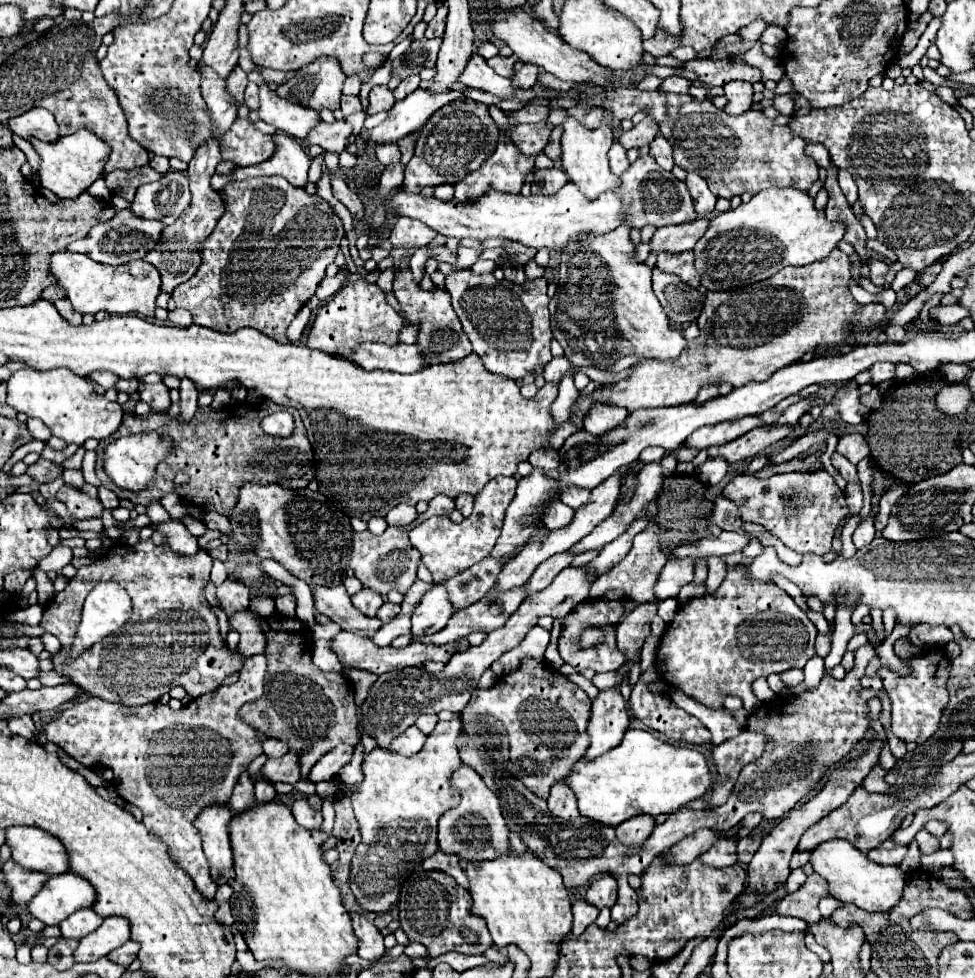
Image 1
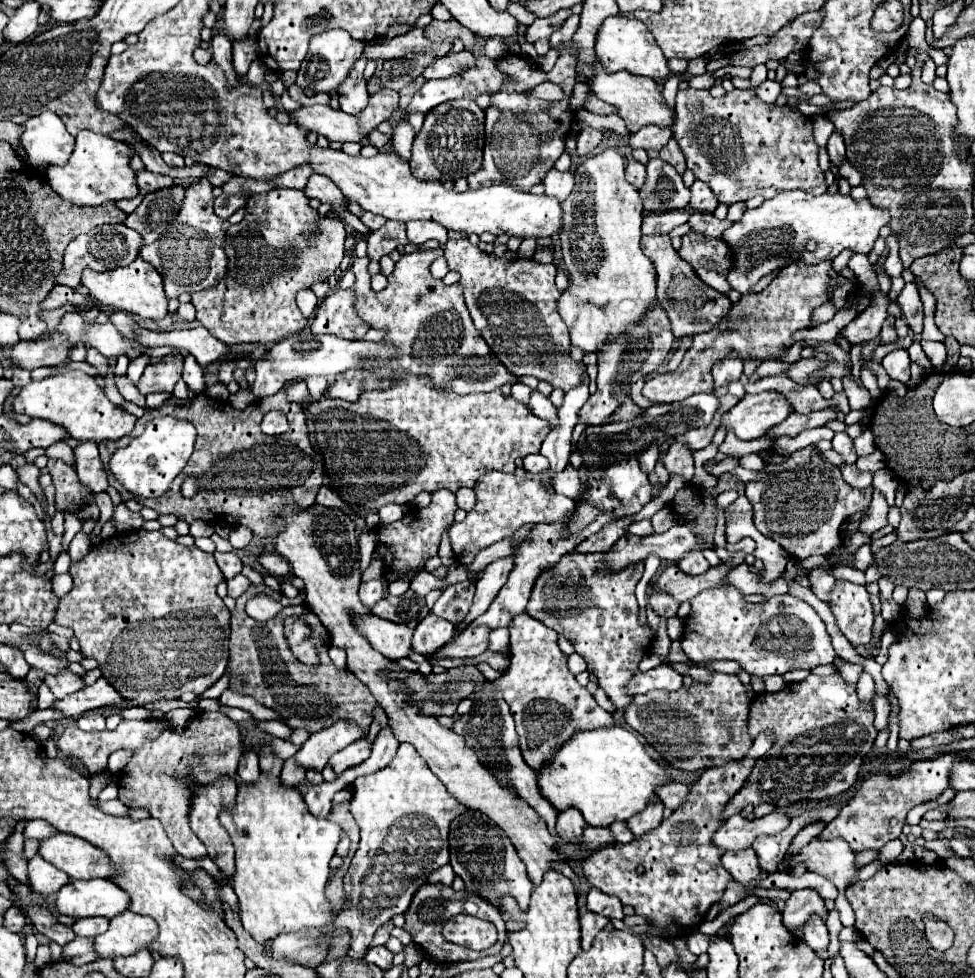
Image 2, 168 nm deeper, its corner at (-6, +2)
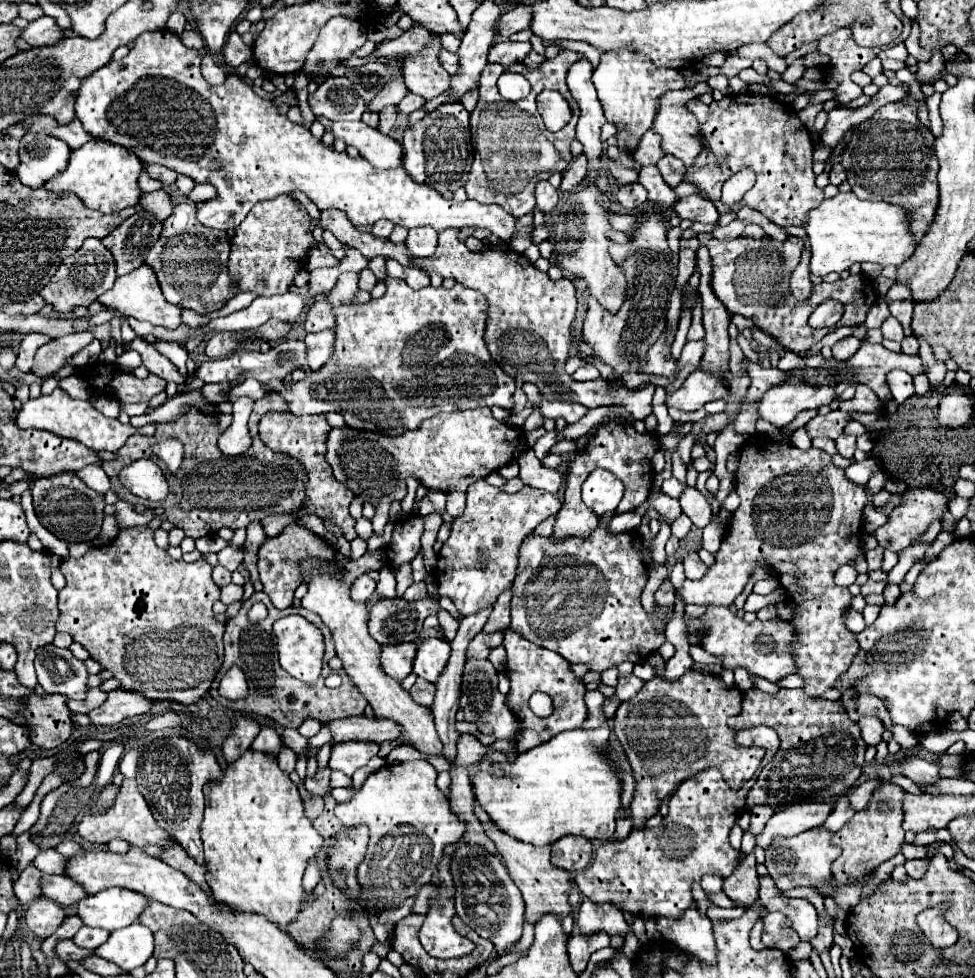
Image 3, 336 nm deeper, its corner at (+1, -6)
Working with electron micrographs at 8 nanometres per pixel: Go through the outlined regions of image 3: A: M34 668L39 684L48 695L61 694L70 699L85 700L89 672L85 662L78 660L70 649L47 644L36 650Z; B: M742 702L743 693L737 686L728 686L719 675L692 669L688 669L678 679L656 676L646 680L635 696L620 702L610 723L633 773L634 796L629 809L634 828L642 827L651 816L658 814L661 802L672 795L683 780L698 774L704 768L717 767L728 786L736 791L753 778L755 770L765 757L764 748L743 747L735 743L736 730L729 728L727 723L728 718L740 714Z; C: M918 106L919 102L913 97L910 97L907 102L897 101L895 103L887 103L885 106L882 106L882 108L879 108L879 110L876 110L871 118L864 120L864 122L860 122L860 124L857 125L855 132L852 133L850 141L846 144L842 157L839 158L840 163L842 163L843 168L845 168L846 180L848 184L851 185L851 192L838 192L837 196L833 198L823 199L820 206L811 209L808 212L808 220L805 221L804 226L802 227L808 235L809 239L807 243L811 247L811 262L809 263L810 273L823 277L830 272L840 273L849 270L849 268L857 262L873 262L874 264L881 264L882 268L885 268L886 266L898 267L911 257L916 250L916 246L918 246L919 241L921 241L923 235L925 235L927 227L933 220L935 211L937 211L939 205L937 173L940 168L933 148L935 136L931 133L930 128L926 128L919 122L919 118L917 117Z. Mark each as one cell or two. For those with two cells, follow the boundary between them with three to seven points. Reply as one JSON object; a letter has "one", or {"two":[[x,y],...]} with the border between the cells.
{"A":"one","B":"one","C":{"two":[[851,191],[859,198],[889,201],[902,206],[910,214],[909,226],[917,243]]}}

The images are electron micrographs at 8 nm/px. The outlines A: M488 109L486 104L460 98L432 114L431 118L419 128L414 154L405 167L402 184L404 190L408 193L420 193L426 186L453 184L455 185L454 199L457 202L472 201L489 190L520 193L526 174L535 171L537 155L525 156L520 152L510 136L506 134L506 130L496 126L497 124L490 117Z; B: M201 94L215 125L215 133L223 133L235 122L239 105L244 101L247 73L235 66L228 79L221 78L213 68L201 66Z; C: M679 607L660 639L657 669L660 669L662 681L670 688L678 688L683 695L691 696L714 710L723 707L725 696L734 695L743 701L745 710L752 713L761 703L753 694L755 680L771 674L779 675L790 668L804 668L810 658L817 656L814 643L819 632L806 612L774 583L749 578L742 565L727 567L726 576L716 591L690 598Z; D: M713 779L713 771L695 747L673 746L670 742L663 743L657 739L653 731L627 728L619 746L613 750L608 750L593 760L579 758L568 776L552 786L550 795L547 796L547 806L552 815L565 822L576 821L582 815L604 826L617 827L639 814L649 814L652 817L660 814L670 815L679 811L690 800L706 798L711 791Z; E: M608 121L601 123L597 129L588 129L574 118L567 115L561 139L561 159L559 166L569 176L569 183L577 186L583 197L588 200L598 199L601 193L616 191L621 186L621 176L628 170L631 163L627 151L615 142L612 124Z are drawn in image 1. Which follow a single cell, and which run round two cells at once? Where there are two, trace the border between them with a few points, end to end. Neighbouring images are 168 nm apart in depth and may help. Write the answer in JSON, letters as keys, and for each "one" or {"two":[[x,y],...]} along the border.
{"A":{"two":[[499,128],[495,147],[487,158],[477,169],[464,175],[454,184]]},"B":{"two":[[226,79],[226,88],[238,105]]},"C":"one","D":{"two":[[564,779],[576,800],[577,810],[581,814]]},"E":{"two":[[615,142],[609,148],[606,155],[608,167],[620,177]]}}

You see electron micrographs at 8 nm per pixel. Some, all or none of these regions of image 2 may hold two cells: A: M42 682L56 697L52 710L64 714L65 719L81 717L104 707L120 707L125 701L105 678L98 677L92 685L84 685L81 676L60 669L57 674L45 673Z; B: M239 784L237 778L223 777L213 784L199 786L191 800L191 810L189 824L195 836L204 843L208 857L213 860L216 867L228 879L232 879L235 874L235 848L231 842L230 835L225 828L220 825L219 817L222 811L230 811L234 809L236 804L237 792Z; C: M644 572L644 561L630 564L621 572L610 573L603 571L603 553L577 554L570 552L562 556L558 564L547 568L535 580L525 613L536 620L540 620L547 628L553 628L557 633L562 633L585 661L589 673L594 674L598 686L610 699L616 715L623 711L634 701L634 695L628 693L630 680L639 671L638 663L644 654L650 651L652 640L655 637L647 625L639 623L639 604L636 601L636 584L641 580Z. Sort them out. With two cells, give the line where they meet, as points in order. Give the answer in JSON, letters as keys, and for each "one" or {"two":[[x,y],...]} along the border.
{"A":{"two":[[85,687],[81,687],[56,699]]},"B":"one","C":"one"}

